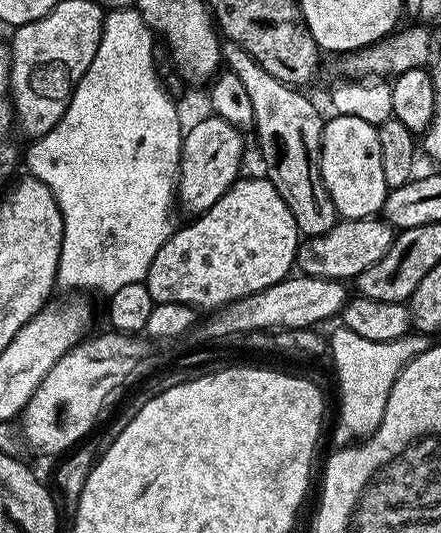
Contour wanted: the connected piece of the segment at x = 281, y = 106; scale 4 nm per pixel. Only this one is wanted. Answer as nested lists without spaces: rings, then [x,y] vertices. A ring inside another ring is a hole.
[[[223,42],[222,59],[225,66],[236,77],[240,77],[248,98],[252,100],[254,113],[253,134],[258,134],[262,155],[266,158],[266,171],[270,183],[284,197],[284,205],[292,209],[299,232],[313,237],[328,233],[339,222],[338,211],[332,205],[332,197],[324,185],[320,173],[320,153],[322,152],[322,124],[324,115],[299,88],[290,87],[284,81],[272,77],[243,47]]]

